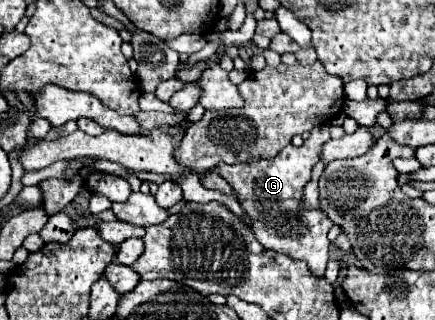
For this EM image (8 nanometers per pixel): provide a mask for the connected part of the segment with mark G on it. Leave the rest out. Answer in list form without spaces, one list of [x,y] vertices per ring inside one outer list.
[[[315,127],[311,137],[301,145],[287,145],[273,159],[261,159],[253,163],[237,163],[237,165],[219,165],[221,177],[235,187],[239,195],[241,207],[251,215],[255,229],[255,237],[263,243],[263,247],[285,251],[295,259],[305,259],[311,273],[317,277],[325,275],[329,239],[327,239],[327,215],[321,211],[303,211],[299,215],[299,195],[303,195],[303,187],[311,179],[311,169],[319,161],[319,147],[329,139],[329,127]]]

